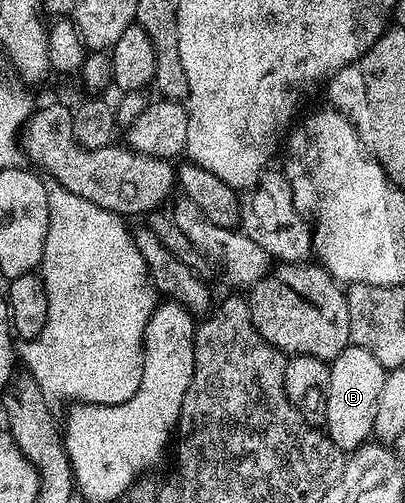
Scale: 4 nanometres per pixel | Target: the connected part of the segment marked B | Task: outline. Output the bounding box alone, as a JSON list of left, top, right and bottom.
[324,346,387,454]

